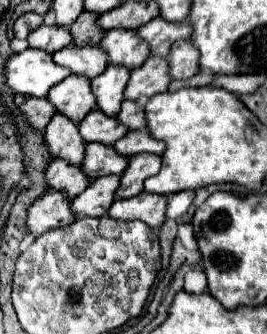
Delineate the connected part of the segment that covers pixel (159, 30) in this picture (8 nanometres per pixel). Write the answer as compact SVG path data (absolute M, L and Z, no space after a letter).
M158 16L150 20L150 24L144 24L142 28L138 28L138 36L150 42L152 56L166 58L170 54L174 40L190 38L190 24L188 22L168 22Z

